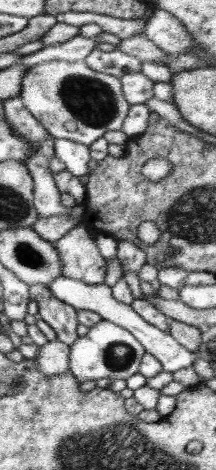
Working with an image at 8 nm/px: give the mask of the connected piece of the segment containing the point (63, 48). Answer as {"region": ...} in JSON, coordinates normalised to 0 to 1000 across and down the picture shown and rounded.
{"region":[[[361,72],[306,87],[306,91],[273,91],[269,96],[199,98],[194,104],[106,117],[79,130],[83,136],[176,138],[273,126],[278,130],[380,130],[449,96],[449,81],[394,81]]]}

